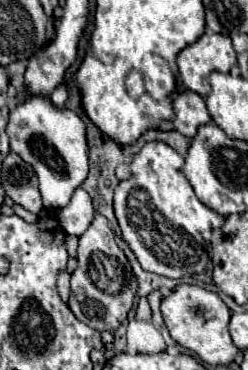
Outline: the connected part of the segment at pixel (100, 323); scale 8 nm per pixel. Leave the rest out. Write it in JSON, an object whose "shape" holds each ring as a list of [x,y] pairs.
{"shape":[[[100,214],[92,220],[88,230],[80,236],[78,244],[78,268],[72,274],[72,292],[70,292],[70,310],[74,316],[90,328],[114,332],[124,320],[128,310],[134,304],[138,292],[138,280],[132,272],[132,266],[124,252],[114,240],[114,232],[108,226],[108,220]]]}

